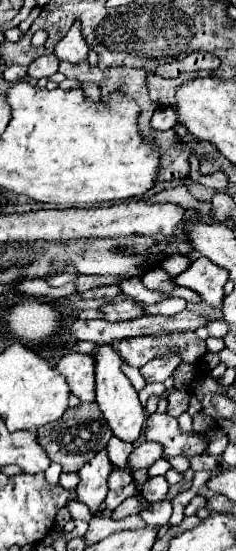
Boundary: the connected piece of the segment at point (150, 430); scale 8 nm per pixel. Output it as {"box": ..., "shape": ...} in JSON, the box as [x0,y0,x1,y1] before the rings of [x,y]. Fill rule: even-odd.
{"box":[143,413,209,461],"shape":[[[153,413],[149,415],[147,423],[145,423],[145,433],[143,433],[143,439],[145,441],[157,441],[165,447],[165,459],[169,461],[171,457],[177,457],[177,455],[185,455],[187,459],[191,459],[193,455],[201,455],[207,445],[209,445],[209,439],[199,433],[185,433],[177,419],[163,413]]]}

